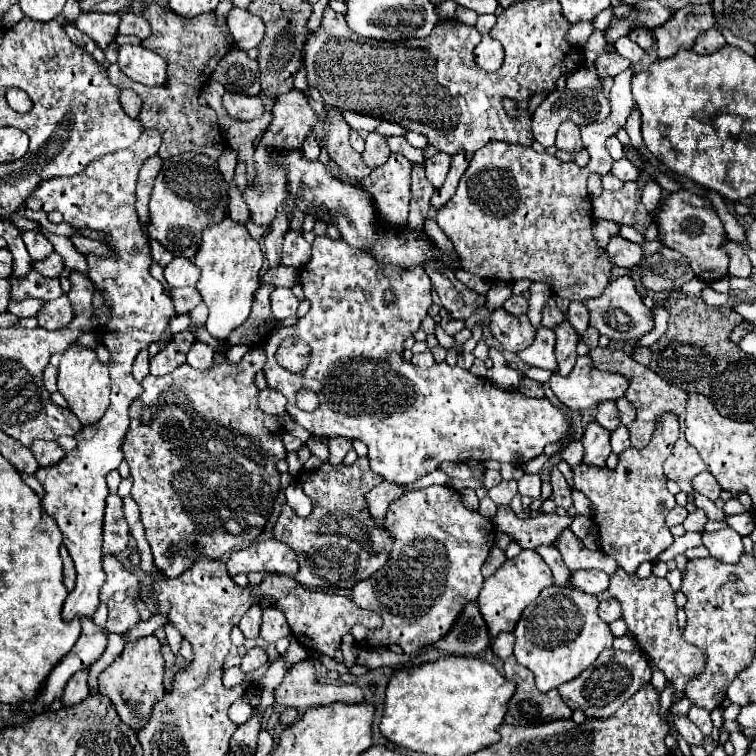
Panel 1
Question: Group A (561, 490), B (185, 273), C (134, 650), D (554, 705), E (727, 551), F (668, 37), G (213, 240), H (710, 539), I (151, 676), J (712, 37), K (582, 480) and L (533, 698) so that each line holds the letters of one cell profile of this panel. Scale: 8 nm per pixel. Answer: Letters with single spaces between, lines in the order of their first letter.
A
B
C I
D L
E H
F
G
J
K

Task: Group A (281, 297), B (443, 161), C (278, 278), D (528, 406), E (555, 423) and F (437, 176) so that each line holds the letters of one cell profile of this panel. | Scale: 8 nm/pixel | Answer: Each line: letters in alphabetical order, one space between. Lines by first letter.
A
B F
C
D E

